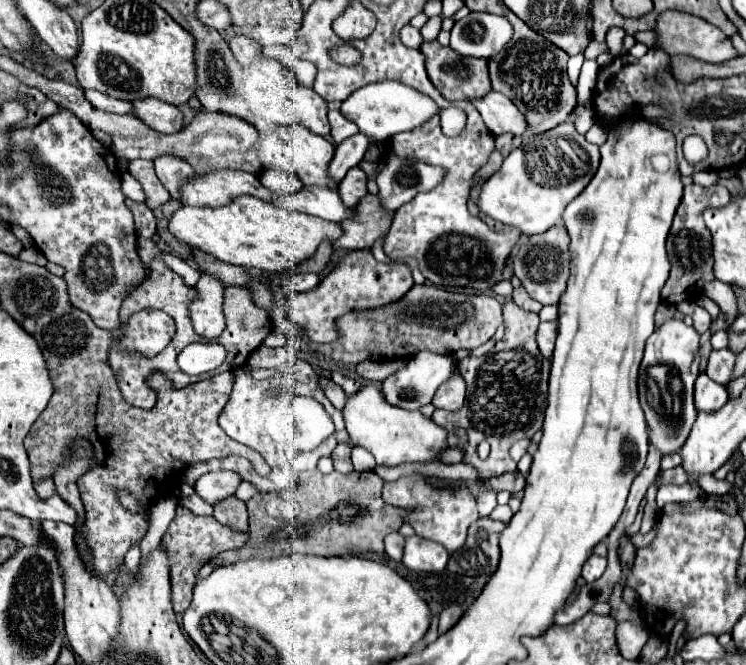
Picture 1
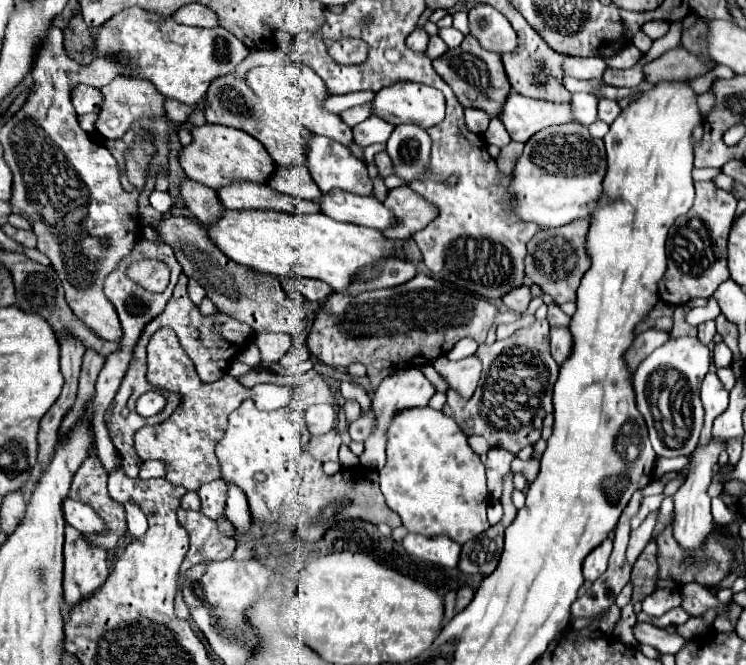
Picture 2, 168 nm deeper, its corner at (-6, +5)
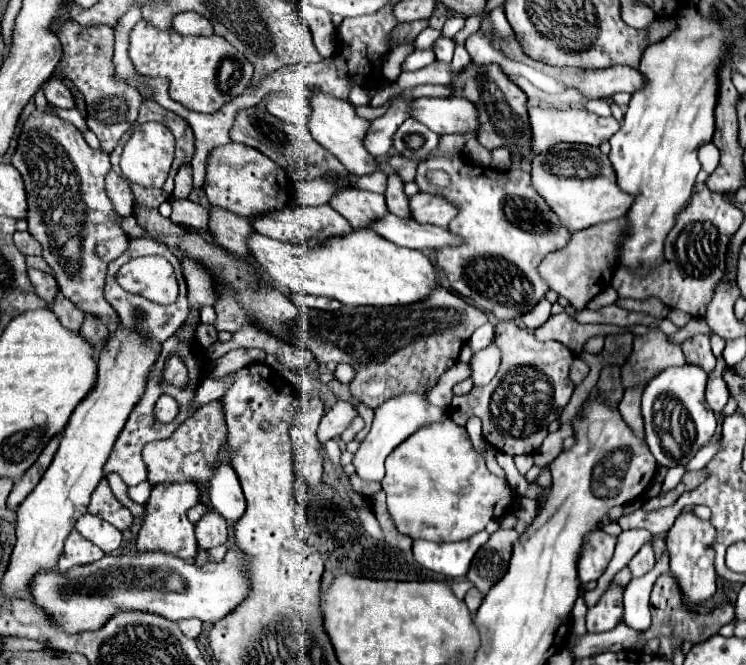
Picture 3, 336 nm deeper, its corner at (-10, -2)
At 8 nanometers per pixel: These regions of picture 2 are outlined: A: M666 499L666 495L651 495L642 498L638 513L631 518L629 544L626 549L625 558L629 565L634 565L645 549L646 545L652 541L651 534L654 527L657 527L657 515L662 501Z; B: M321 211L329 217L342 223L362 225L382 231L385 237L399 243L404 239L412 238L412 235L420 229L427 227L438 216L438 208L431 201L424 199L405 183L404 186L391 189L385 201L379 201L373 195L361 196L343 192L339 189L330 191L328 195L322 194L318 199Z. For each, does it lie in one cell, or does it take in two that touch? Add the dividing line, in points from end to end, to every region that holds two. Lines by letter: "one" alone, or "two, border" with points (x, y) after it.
A: two, border (657, 512), (652, 512), (632, 530)
B: two, border (384, 202), (384, 205), (394, 217), (395, 222), (382, 231)

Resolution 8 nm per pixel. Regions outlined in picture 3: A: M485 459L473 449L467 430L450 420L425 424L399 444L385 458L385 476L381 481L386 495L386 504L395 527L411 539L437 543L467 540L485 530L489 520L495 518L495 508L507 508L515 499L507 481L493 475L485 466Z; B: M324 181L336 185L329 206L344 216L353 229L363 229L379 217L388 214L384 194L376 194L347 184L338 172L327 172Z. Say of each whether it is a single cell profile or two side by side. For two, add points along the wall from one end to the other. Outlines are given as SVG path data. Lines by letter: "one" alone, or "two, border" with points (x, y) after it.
A: one
B: one

